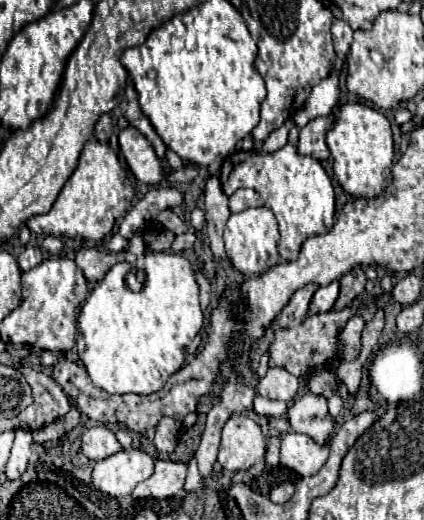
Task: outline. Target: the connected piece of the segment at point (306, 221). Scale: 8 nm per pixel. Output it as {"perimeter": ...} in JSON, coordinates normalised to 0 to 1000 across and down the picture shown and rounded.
{"perimeter":[[[675,277],[646,296],[552,292],[524,315],[519,354],[528,373],[552,373],[561,362],[599,362],[623,392],[646,408],[660,435],[656,485],[665,500],[703,496],[708,473],[741,450],[764,450],[788,435],[788,362],[759,315],[731,300],[708,300],[698,281]]]}

